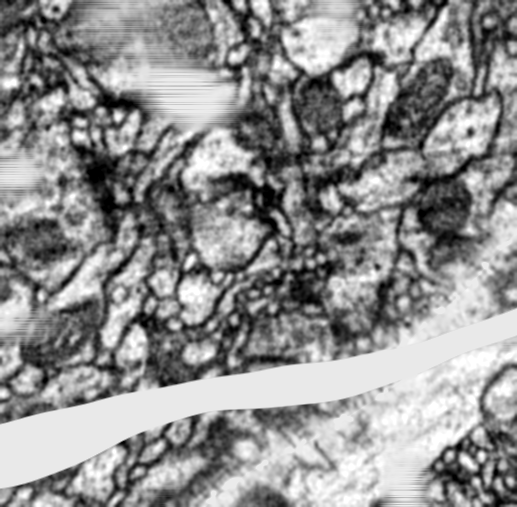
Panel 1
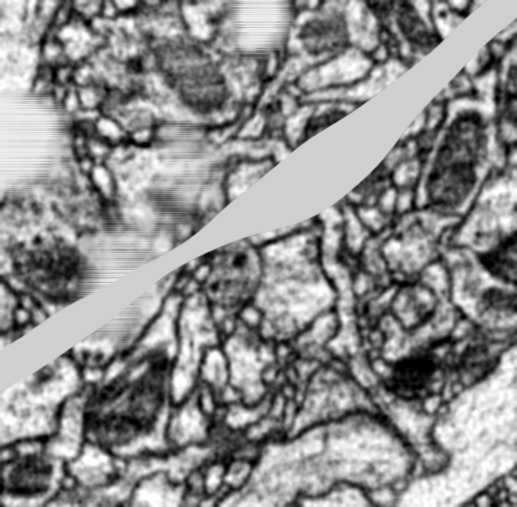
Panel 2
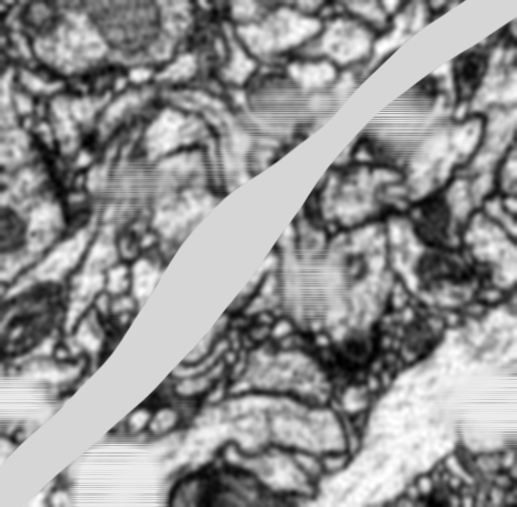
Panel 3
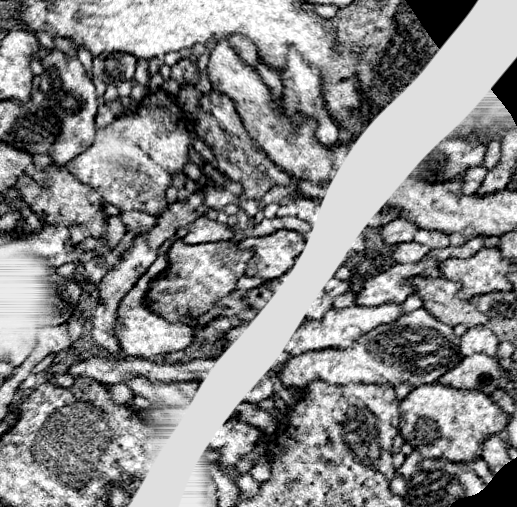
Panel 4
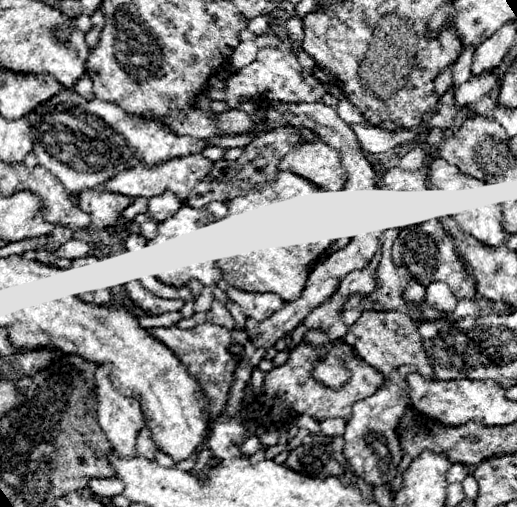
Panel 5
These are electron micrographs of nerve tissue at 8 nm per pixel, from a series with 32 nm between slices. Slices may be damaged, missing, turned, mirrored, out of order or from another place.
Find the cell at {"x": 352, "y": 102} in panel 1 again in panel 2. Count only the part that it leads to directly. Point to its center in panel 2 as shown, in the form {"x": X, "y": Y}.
{"x": 408, "y": 173}

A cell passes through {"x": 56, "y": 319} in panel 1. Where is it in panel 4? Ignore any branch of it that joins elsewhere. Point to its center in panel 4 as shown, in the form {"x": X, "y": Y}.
{"x": 414, "y": 348}

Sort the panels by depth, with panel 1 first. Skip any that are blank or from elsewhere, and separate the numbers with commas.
1, 4, 3, 5, 2

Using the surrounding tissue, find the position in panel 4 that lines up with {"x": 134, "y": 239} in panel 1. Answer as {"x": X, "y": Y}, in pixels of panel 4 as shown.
{"x": 301, "y": 361}

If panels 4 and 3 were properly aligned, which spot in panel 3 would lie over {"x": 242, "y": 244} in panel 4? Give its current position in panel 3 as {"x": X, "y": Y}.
{"x": 229, "y": 315}

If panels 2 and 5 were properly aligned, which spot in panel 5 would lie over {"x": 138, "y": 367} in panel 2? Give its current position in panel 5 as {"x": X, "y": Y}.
{"x": 119, "y": 136}

